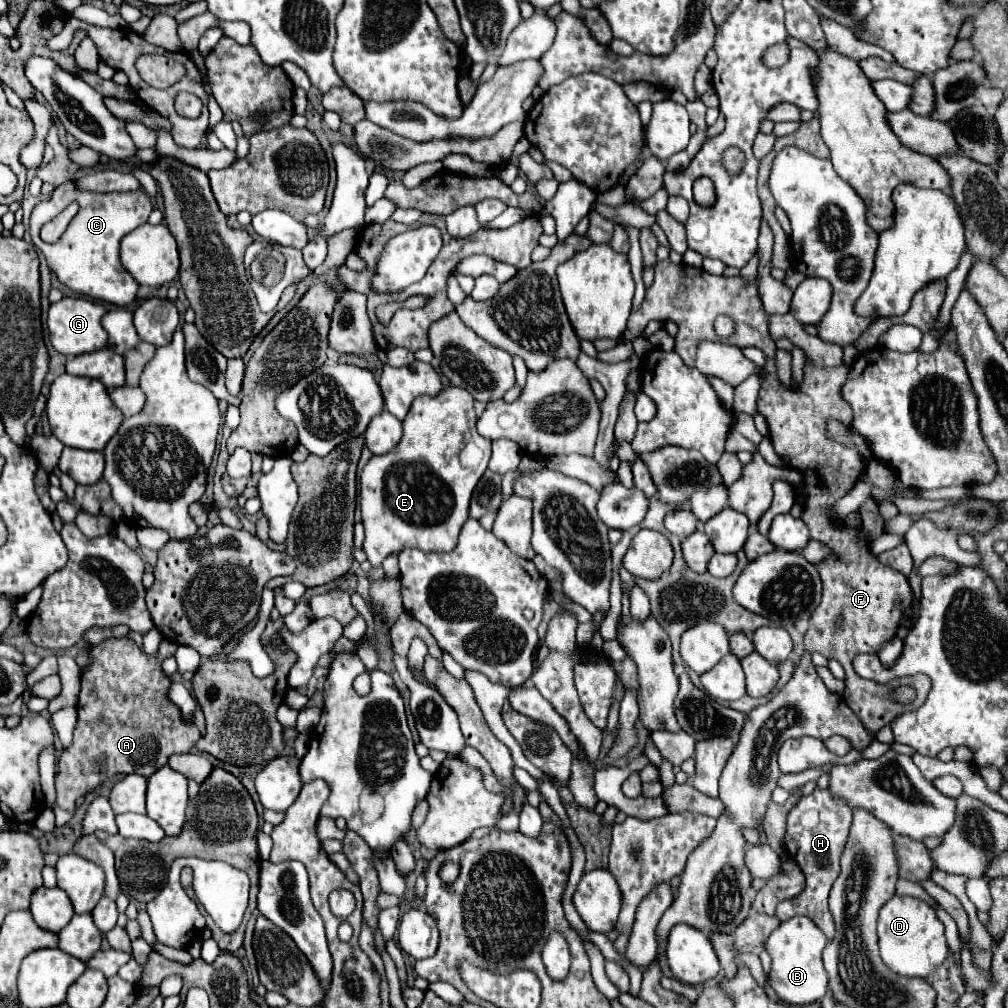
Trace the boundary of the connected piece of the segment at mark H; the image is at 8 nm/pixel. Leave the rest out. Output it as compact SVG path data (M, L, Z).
M815 789L811 795L803 797L787 815L787 831L785 831L785 849L787 853L795 859L795 863L801 867L805 879L807 879L807 887L803 889L803 893L799 893L793 899L781 901L777 905L775 915L781 921L787 921L795 915L805 915L809 919L813 919L817 923L817 927L825 933L825 937L831 941L835 935L835 923L827 905L827 897L831 891L831 885L835 883L835 879L839 877L839 857L845 849L847 837L849 837L849 829L851 829L851 809L847 807L847 803L837 801L831 797L829 789Z

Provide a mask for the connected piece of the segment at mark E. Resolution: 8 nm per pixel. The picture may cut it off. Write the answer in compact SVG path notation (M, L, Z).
M447 387L435 397L417 397L409 415L403 419L403 439L387 455L371 457L361 471L361 515L365 527L363 551L373 567L381 565L391 553L407 547L421 551L453 551L459 531L469 517L471 493L487 469L491 459L491 441L481 437L475 429L475 399L461 387Z

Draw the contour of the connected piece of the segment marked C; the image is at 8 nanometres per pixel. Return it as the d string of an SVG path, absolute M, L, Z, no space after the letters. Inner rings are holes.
M69 183L57 187L51 195L51 199L39 203L31 213L31 237L37 249L43 251L47 257L49 269L57 273L59 281L67 285L69 289L83 293L93 299L101 299L115 305L129 305L137 297L139 283L127 275L127 271L121 265L119 259L119 243L121 239L131 233L135 227L147 223L149 213L153 211L153 205L145 191L133 191L133 193L89 193L79 191L75 193L75 201L79 205L79 211L67 231L61 235L61 239L53 245L45 243L39 237L41 227L57 217L61 213L61 203L69 203Z

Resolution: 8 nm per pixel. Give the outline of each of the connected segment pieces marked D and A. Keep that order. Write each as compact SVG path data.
M893 895L879 913L879 947L883 963L903 977L927 977L935 967L939 967L949 949L943 933L943 923L937 919L929 903L915 897Z
M107 639L93 647L89 665L81 671L81 693L77 703L77 727L73 733L73 745L61 755L59 775L55 777L59 807L75 811L75 801L87 793L97 791L113 775L137 773L143 777L153 775L159 767L167 765L167 759L175 753L189 753L201 739L195 725L185 723L179 709L167 701L169 677L163 673L163 659L175 655L175 643L163 639L157 655L143 653L131 639Z

